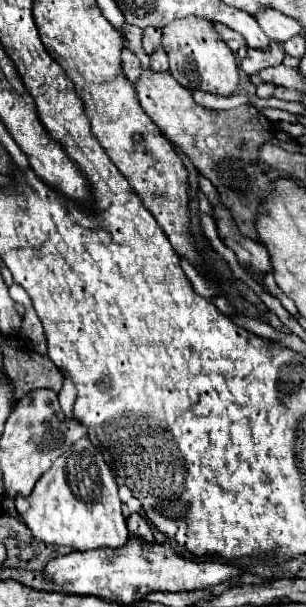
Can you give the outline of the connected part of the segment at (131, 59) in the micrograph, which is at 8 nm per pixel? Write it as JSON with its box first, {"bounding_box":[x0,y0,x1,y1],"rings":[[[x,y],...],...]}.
{"bounding_box":[122,50,142,82],"rings":[[[124,50],[122,52],[122,68],[124,68],[126,78],[130,82],[136,82],[140,78],[140,72],[142,72],[142,62],[132,50]]]}

